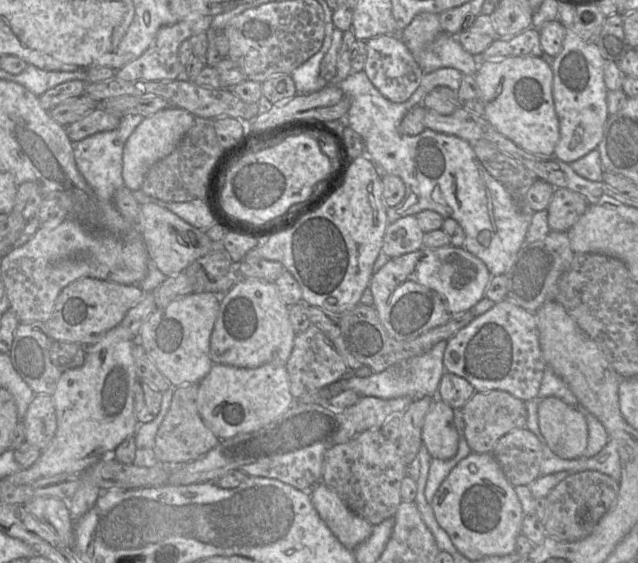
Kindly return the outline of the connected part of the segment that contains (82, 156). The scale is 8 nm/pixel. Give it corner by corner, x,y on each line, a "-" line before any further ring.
142,115
122,116
117,128
95,133
74,143
74,159
77,168
94,191
98,200
98,212
94,220
94,226
114,235
134,233
135,227
131,226
115,207
113,196
119,188
125,186
122,177
124,145
143,119

